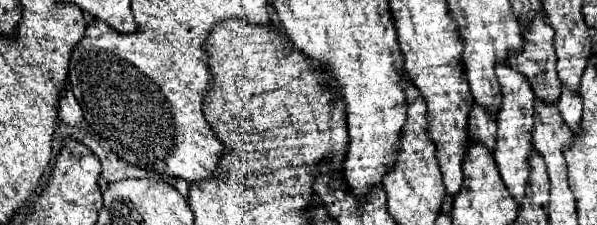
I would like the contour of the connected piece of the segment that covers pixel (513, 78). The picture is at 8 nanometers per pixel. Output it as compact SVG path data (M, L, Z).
M500 64L496 68L500 92L502 92L502 108L496 116L498 132L496 132L496 148L494 148L494 160L500 168L500 176L504 184L508 186L510 194L516 202L522 202L526 182L528 182L528 154L532 146L532 114L534 114L534 92L530 88L530 82L520 72L514 72L508 64Z

